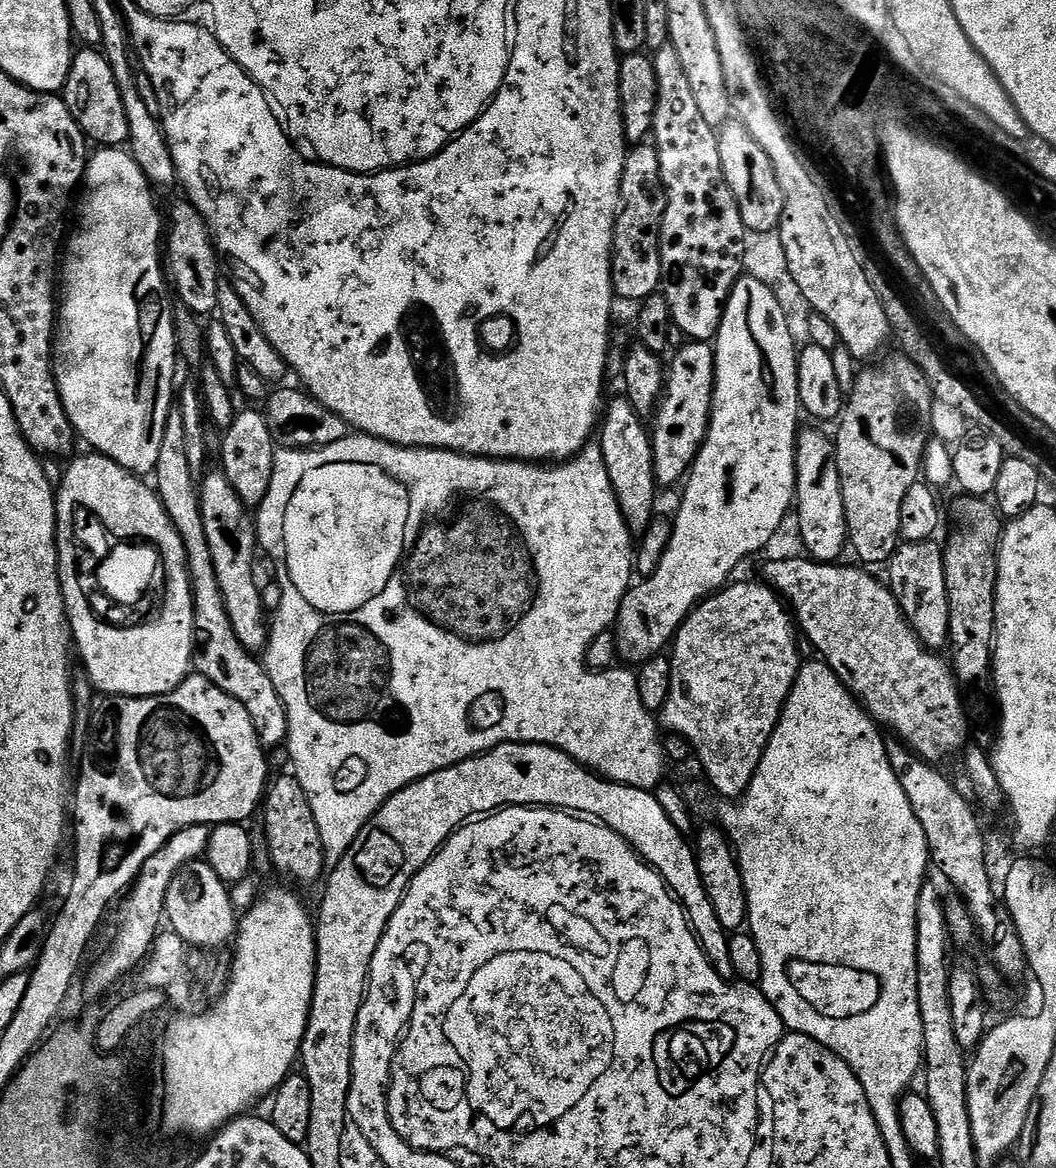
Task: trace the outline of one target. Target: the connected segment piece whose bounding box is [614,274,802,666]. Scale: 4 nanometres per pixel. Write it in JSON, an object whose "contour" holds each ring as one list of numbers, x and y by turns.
{"contour":[[743,275,737,280,734,290,728,299,728,305,724,307,724,317,720,323,720,329,716,332,714,339,714,351,716,353,716,389,712,395,712,421,708,424,708,436,700,448,696,461,686,477,683,485,684,497,680,500,680,509,672,520,672,537,662,554,662,562,654,570,654,574,639,582,633,583,620,603,620,612,616,615,614,633,618,645,618,652,621,657,629,660,627,663,632,666,639,666,645,660,659,656,671,645,676,631,681,624,688,619,692,609,697,607,705,598,721,591,733,579,732,571,743,562,747,556,760,552,776,536,776,531,784,524,784,519,790,516,796,499,796,438,802,431,800,416,800,395,798,394,798,374,796,365,798,363,798,345,790,336,789,327,786,322,786,314,782,314,782,306,778,306,778,298,762,282,758,282,750,275]]}

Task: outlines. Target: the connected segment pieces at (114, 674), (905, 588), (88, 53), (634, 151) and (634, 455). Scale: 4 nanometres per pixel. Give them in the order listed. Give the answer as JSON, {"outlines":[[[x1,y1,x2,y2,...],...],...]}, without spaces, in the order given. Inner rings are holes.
{"outlines":[[[88,454,92,456,80,456,72,465,64,468,64,481,56,492,56,552,59,554,59,580,60,589,64,595,64,612,68,615,68,626,74,641,75,651,80,651,84,659,84,668,88,671,87,679,97,693,109,696,161,696,172,692,189,676,194,668,194,649,197,642,196,615,192,600,191,568,188,567,188,555,186,554,185,542,172,519,169,518,167,505,156,494,155,489,148,485,141,477,125,471,118,462,111,460,109,456,99,454],[79,503,92,504,104,520,112,520,112,528,124,528,128,536,150,536,160,541,164,547,168,562,164,564,162,578,166,580,166,608,160,610,156,616,158,620,148,626,138,626,132,622,130,626,122,626,118,620,118,626,110,626,110,616,102,616,92,612,92,594,96,594,96,586,84,586,82,582,76,582,74,564,80,560,74,558,72,546,72,517,73,507]],[[935,539,920,542,904,542,896,549,886,565,887,583,898,602,904,617,916,631,916,636,929,650,940,650,948,644,950,630,950,606,946,594,944,550]],[[84,46,73,55,62,98,74,122,78,122,78,126,91,143,93,140,93,145,119,148,129,143,130,123,123,105,122,90,119,89,114,70,111,69,103,51]],[[640,142,627,149,620,187,621,209,612,235,612,290,624,300,642,302,661,291,662,254,660,227,666,210,668,193,664,191,664,173,660,170,660,154,655,143]],[[620,396,607,403,604,419,600,426,598,447,603,455,603,462,610,474,616,500,623,512,628,528,634,534,642,534,656,515,656,492,658,485,653,474,653,450,649,429,645,421,636,412,636,408]]]}

